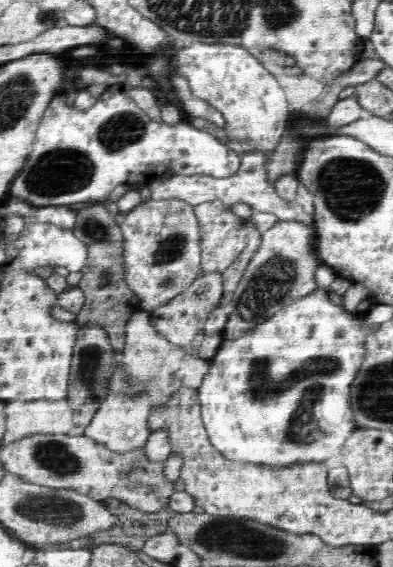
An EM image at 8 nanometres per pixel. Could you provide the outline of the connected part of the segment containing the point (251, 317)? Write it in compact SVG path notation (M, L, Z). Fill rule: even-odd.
M278 221L272 229L261 234L262 244L250 261L239 287L231 295L229 317L223 335L205 334L198 357L210 361L224 339L238 339L244 332L268 321L290 303L295 303L317 290L316 271L319 269L319 263L314 251L314 239L317 237L314 233L315 228L305 223Z

